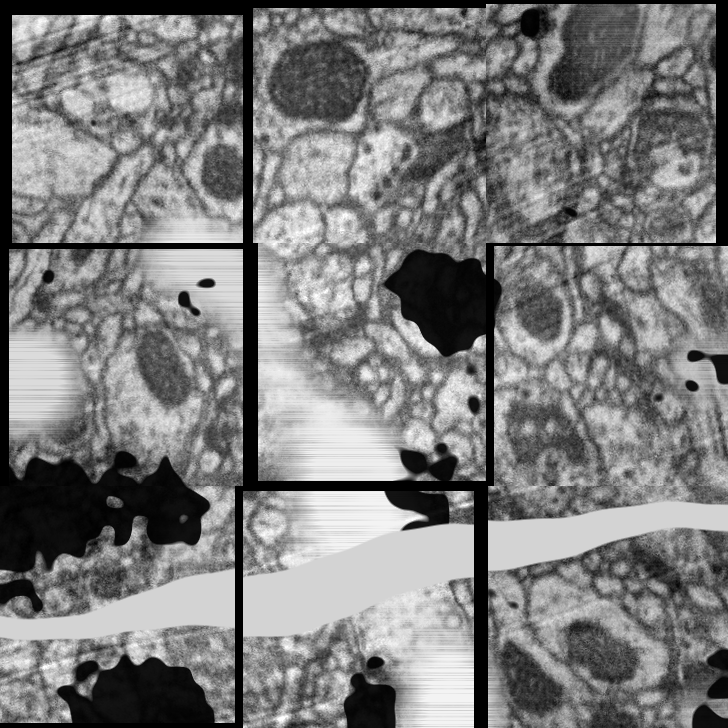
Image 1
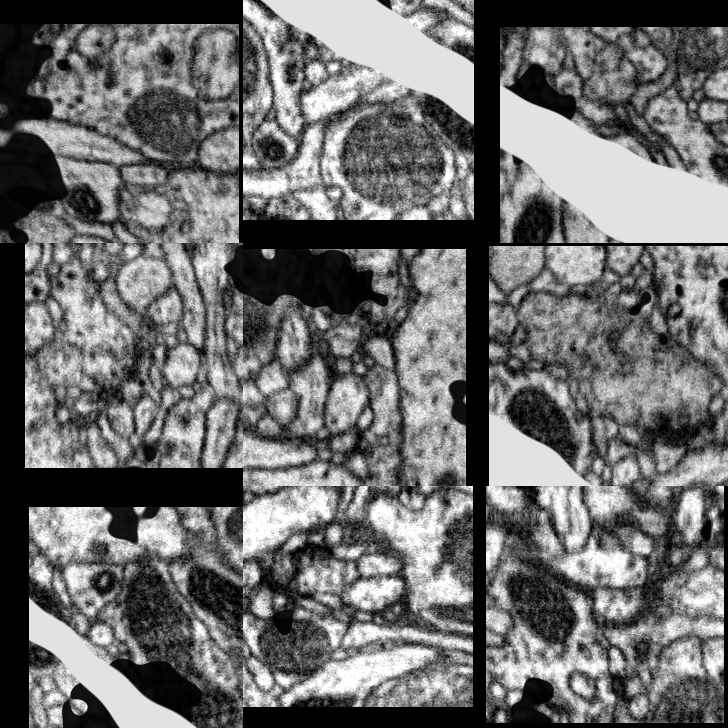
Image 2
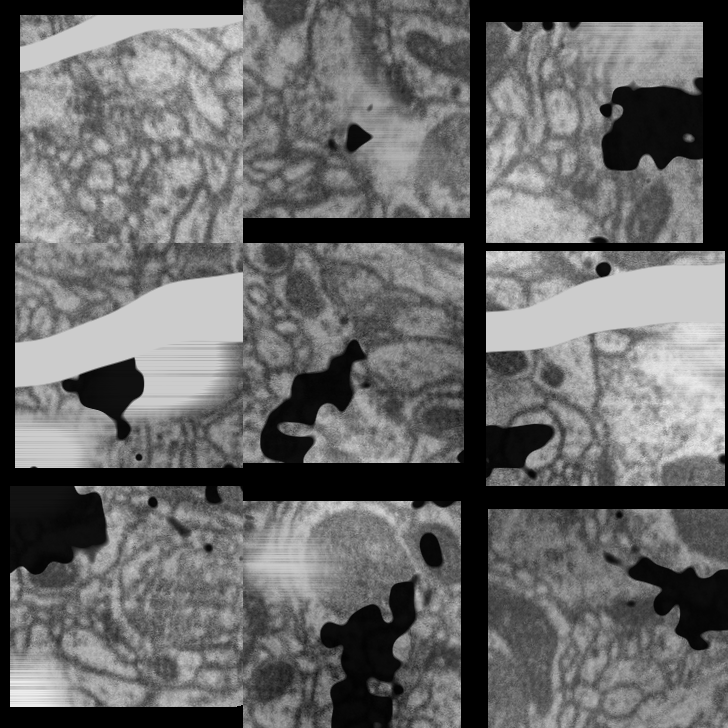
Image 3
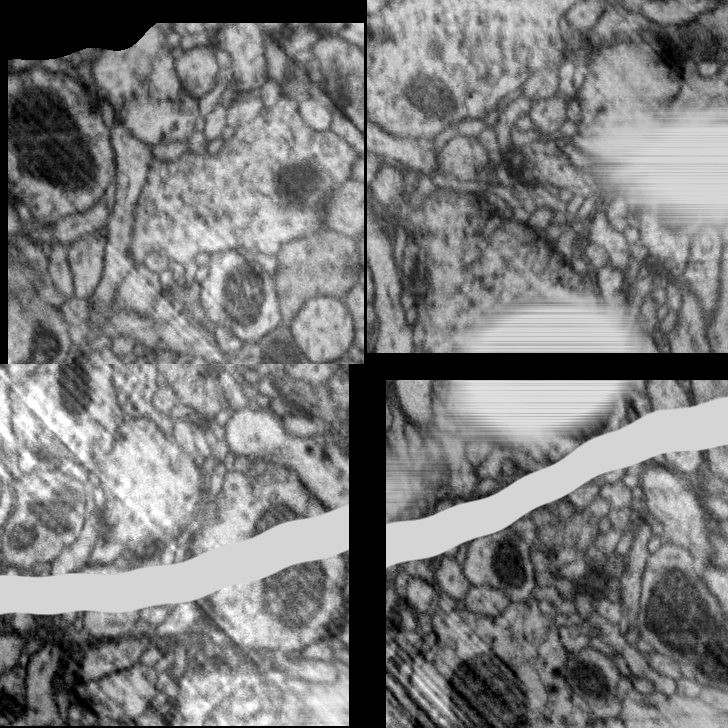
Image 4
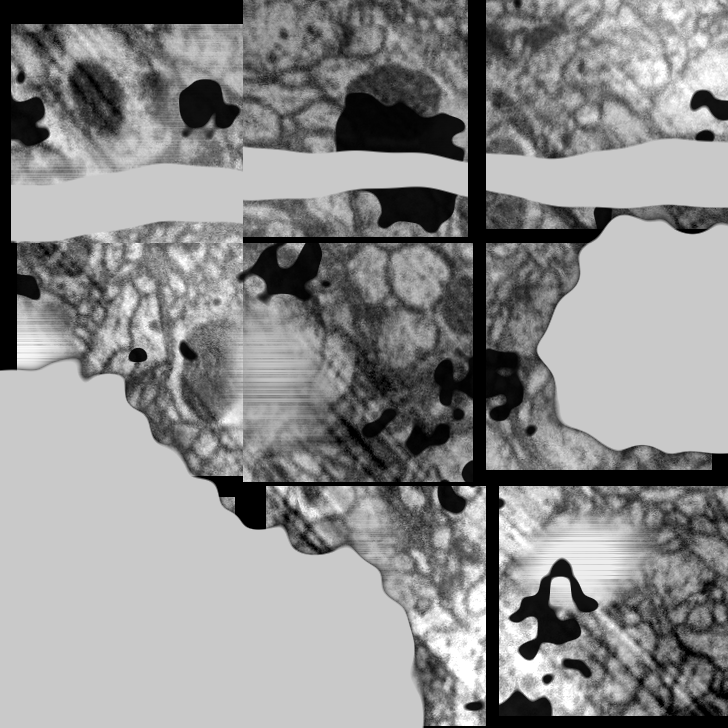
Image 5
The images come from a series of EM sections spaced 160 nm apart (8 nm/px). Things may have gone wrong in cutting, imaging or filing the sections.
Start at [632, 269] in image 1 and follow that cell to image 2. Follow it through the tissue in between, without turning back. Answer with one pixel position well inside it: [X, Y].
[349, 396]

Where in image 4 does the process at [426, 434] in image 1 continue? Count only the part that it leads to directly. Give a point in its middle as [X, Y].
[450, 576]

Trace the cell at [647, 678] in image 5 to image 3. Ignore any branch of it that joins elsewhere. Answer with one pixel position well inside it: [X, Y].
[83, 645]

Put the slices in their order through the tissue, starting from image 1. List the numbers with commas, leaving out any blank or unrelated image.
1, 5, 4, 3, 2

